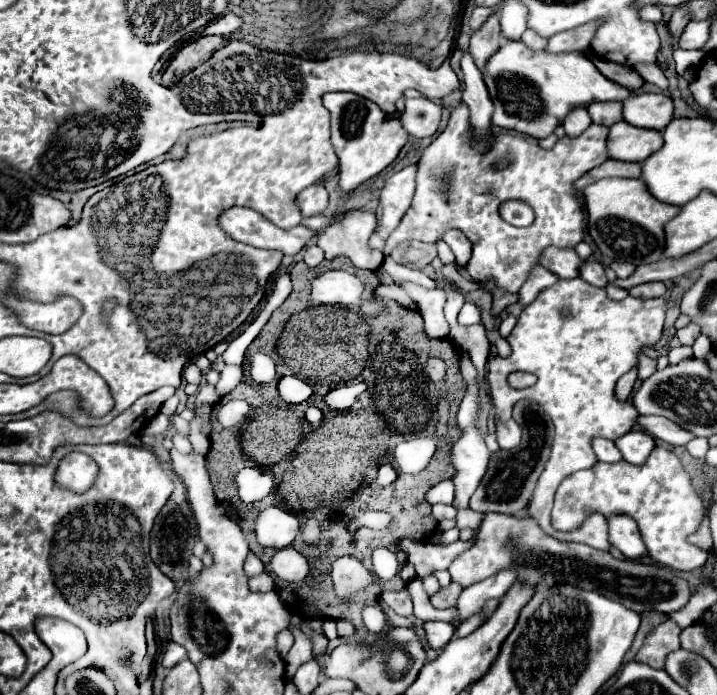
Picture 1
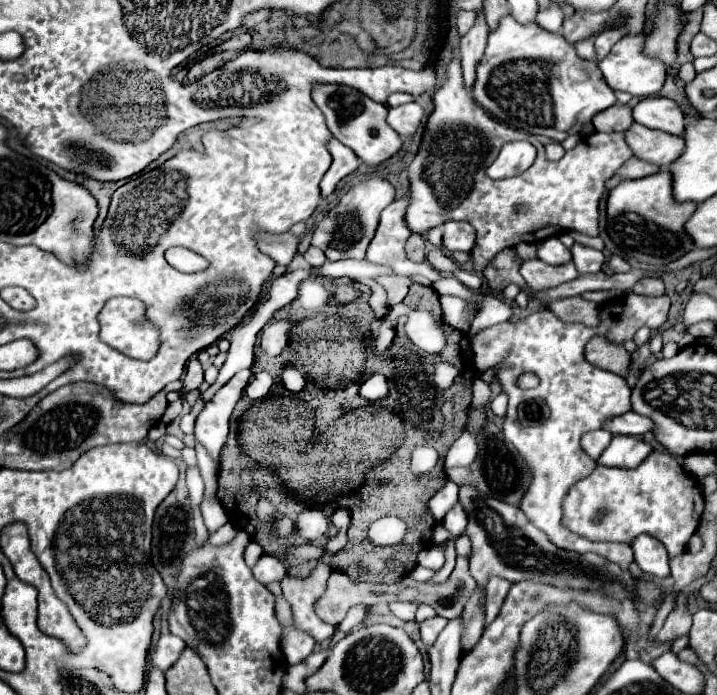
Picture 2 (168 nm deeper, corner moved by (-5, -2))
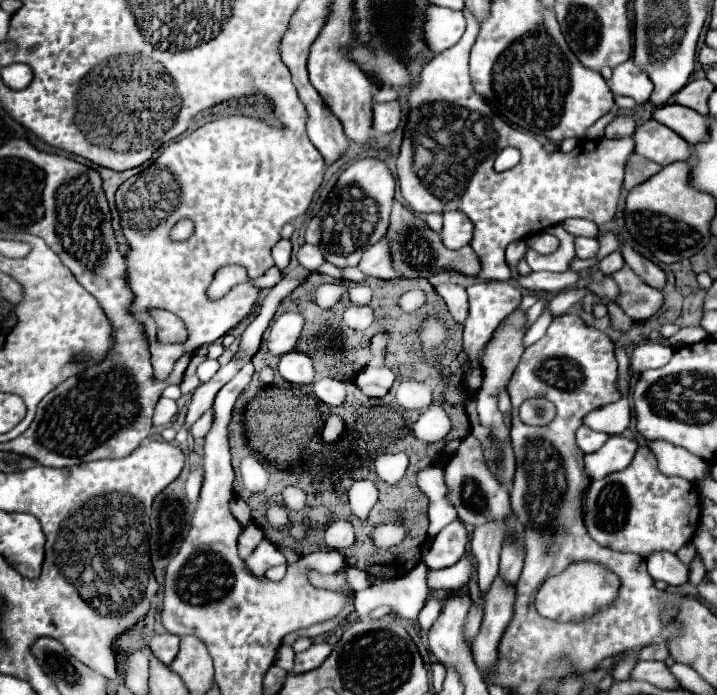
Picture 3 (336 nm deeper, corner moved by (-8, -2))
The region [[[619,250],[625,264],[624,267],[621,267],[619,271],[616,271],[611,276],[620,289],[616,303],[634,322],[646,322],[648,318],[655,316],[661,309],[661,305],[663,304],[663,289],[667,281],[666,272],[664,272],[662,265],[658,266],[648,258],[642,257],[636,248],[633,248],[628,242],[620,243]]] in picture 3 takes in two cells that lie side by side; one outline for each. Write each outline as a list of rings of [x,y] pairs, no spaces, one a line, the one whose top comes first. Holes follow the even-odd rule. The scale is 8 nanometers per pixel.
[[[628,242],[620,243],[619,250],[622,258],[624,258],[625,264],[628,264],[630,269],[632,269],[640,279],[644,280],[644,283],[647,283],[649,287],[663,291],[667,279],[666,272],[664,272],[662,265],[658,266],[648,258],[642,257],[636,248],[633,248]]]
[[[624,264],[624,267],[611,277],[620,289],[616,302],[618,307],[622,308],[634,322],[646,322],[661,309],[663,291],[649,287],[628,264]]]

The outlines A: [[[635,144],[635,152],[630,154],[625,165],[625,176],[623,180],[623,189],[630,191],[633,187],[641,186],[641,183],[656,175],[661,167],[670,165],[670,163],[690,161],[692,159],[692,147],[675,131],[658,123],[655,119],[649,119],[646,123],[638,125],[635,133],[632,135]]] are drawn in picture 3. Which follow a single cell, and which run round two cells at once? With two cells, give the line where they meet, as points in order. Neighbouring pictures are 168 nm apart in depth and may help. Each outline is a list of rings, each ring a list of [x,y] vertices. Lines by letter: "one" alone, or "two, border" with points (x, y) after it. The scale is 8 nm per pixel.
A: two, border (634, 152), (646, 156), (661, 166)

